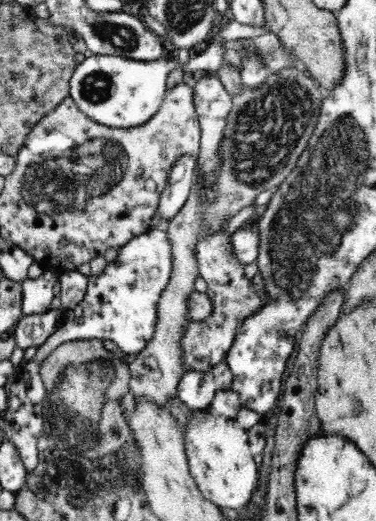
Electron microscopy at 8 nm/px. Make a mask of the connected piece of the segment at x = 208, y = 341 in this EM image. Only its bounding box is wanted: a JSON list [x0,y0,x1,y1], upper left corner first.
[178,222,271,372]

